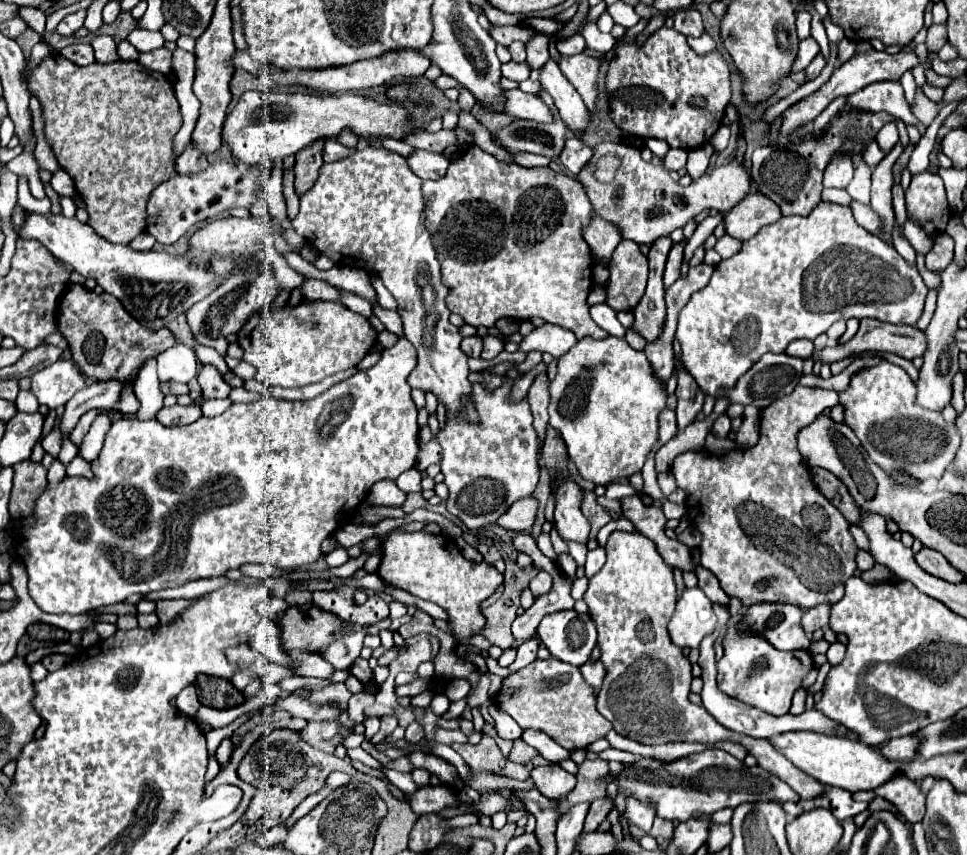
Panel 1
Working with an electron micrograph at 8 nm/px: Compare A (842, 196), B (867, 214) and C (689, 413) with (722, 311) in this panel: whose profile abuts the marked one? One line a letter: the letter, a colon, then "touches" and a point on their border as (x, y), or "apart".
A: touches (835, 203)
B: touches (859, 223)
C: touches (694, 379)

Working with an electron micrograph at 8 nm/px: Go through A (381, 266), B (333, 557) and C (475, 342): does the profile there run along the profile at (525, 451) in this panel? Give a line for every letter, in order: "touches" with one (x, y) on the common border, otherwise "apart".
A: touches (458, 408)
B: apart
C: apart

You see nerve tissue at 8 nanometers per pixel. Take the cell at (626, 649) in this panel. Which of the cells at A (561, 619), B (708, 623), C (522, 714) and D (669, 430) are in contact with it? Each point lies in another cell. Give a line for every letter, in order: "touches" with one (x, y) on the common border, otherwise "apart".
A: touches (595, 627)
B: touches (668, 630)
C: touches (601, 713)
D: apart

